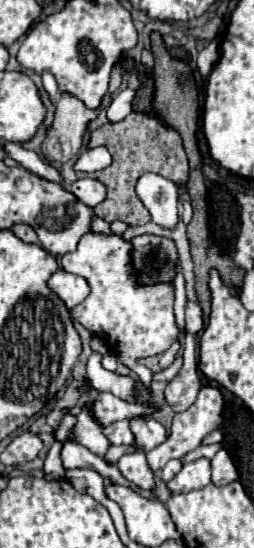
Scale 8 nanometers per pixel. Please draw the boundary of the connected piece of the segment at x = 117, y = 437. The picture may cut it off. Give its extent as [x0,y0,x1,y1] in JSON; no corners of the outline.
[104,420,134,444]

